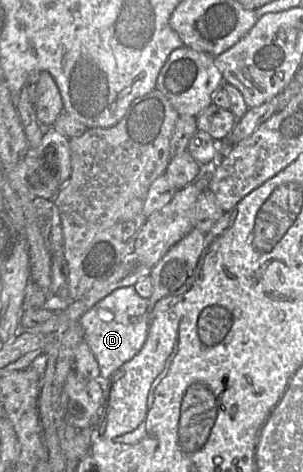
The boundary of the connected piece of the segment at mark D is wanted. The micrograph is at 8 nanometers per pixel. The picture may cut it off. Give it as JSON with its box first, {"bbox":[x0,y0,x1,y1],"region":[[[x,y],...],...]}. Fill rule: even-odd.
{"bbox":[80,286,149,380],"region":[[[134,286],[121,287],[104,297],[82,316],[80,324],[84,330],[84,340],[97,360],[99,380],[108,379],[143,347],[148,335],[148,304],[149,300],[139,296]]]}

